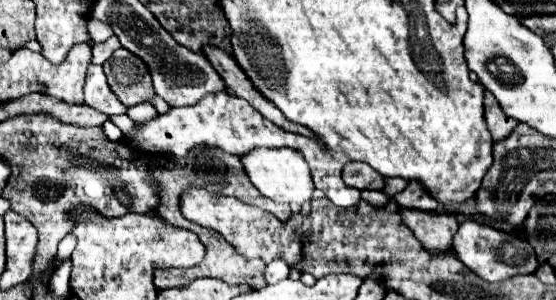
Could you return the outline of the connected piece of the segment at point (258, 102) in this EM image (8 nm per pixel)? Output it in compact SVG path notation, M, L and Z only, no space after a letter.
M205 44L205 46L203 46L203 56L205 56L205 58L209 60L209 64L217 70L217 74L223 78L227 90L233 92L235 96L247 100L255 110L259 110L263 116L267 116L267 120L279 124L281 128L285 128L285 130L289 130L289 132L301 132L303 136L309 136L309 138L313 136L311 130L301 128L299 124L289 122L275 104L271 104L261 92L257 92L255 86L251 84L251 80L245 76L245 72L235 64L235 60L233 60L227 52L223 52L221 48L215 48L215 46Z

